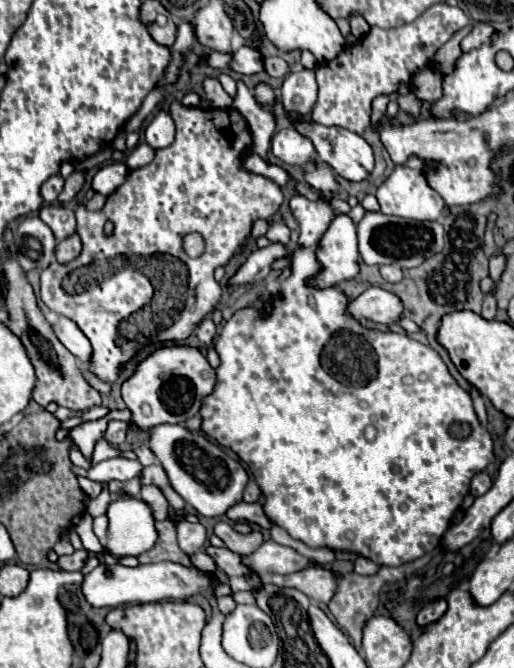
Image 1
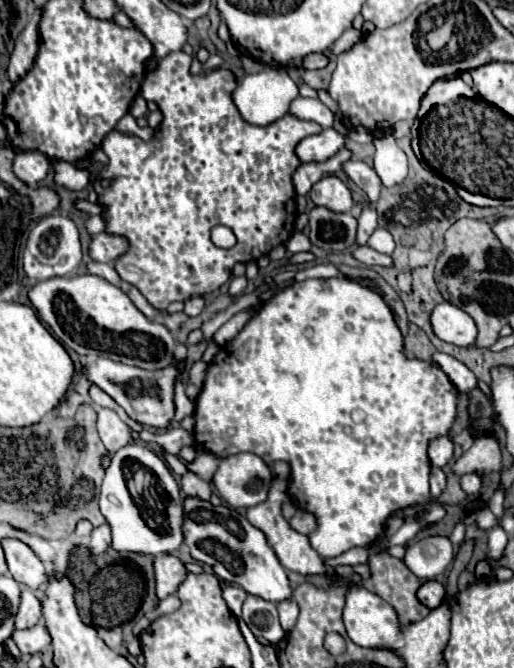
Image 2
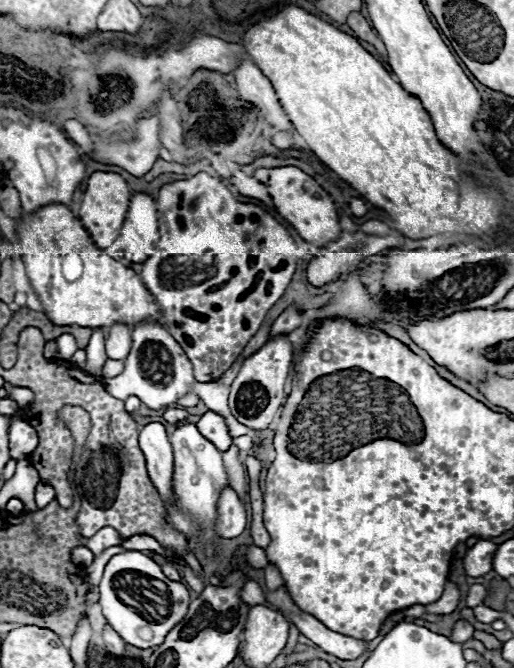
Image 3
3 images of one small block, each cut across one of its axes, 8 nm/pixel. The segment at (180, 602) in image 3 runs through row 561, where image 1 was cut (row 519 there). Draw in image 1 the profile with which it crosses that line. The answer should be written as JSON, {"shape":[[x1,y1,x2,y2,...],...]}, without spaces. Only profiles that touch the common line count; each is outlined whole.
{"shape":[[124,496,112,500,106,514,110,520,106,548,112,556,138,556,154,546,158,536,148,504]]}

